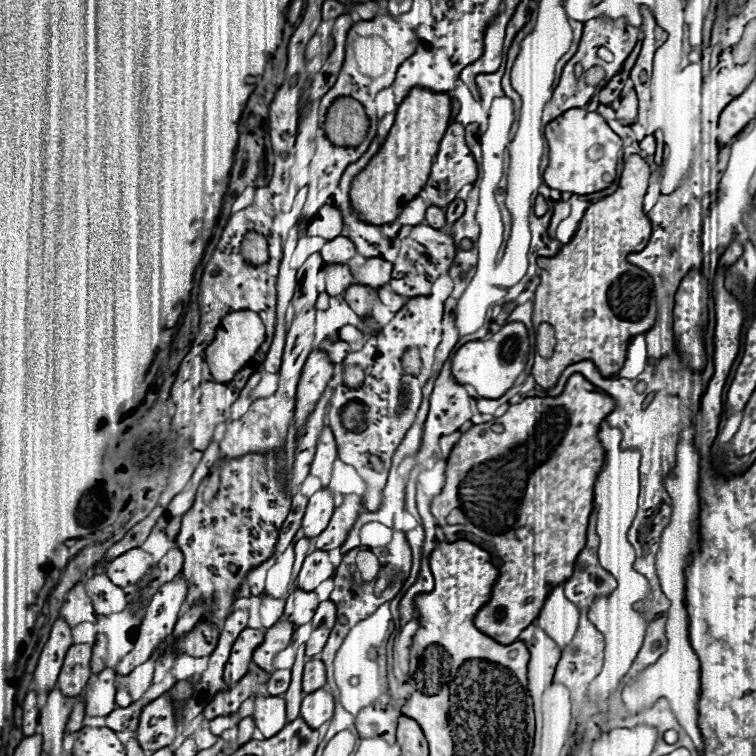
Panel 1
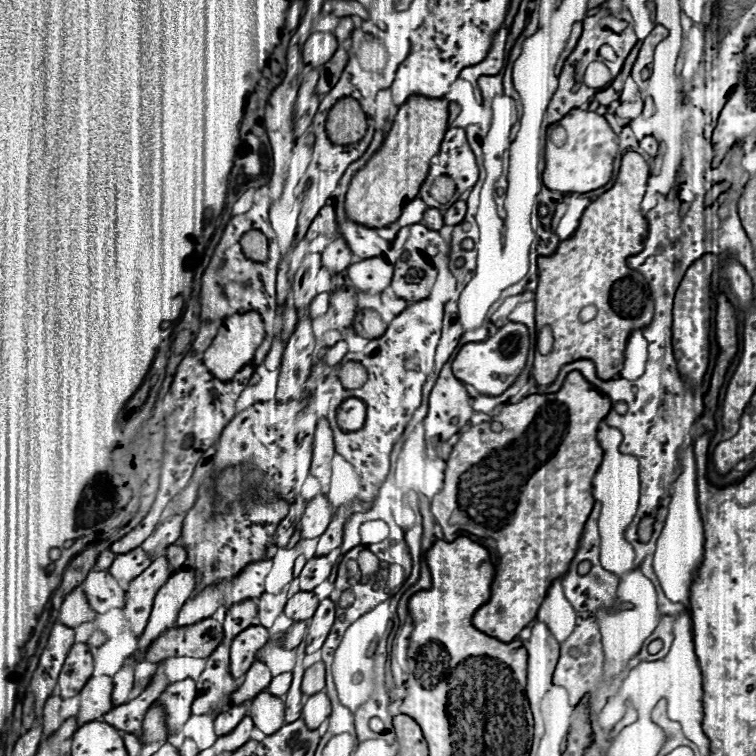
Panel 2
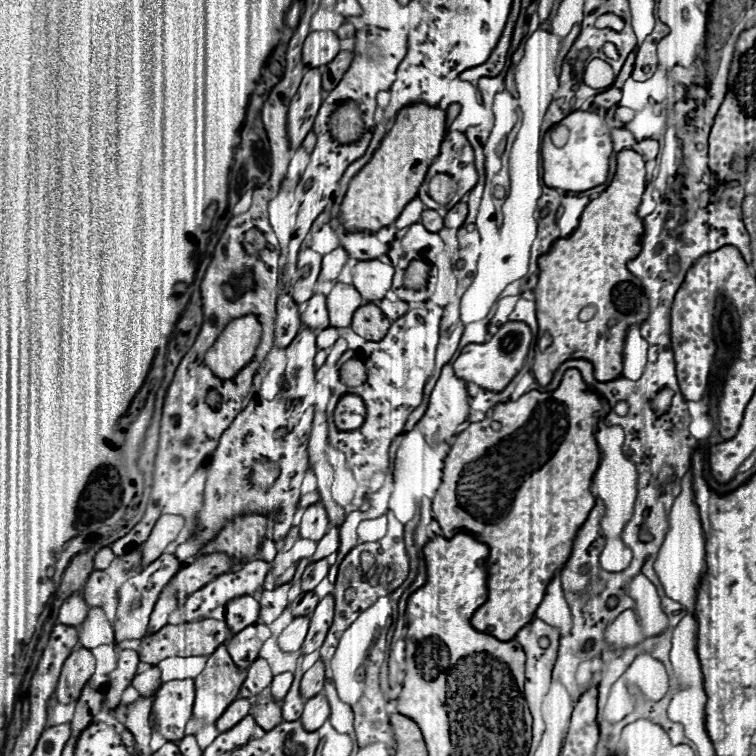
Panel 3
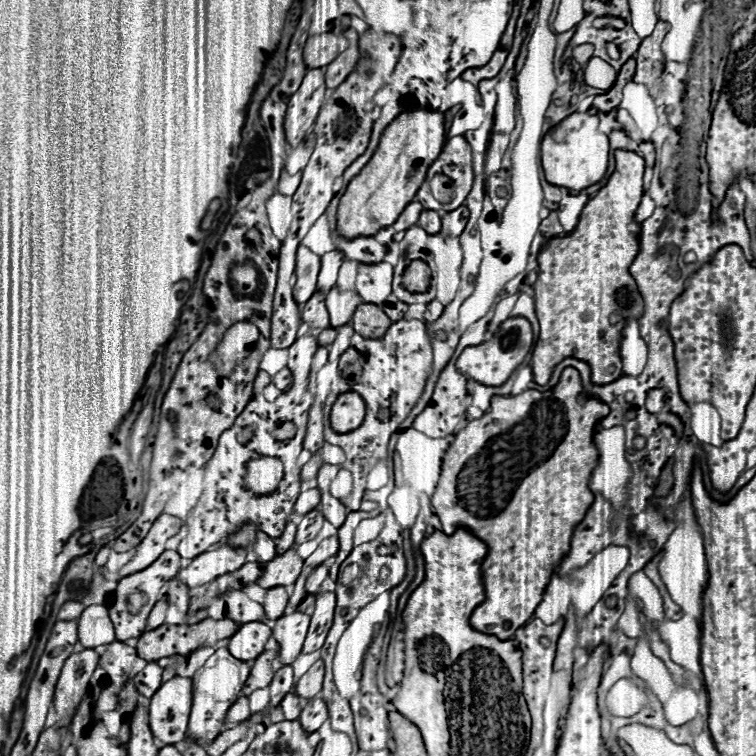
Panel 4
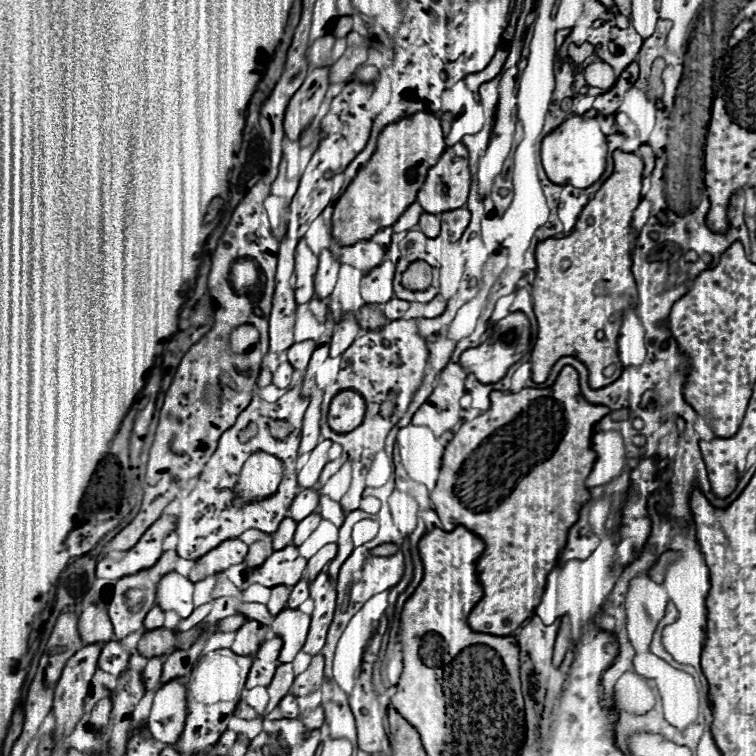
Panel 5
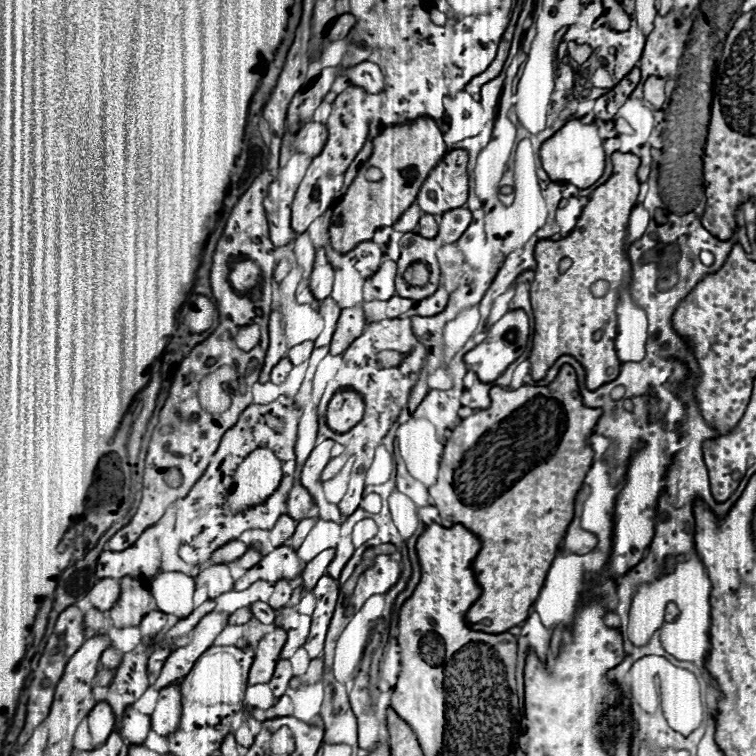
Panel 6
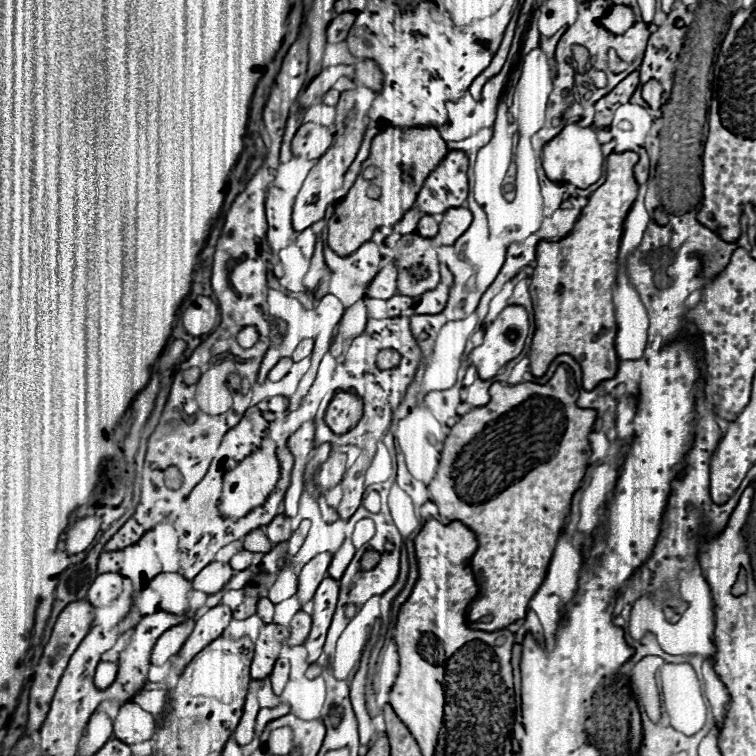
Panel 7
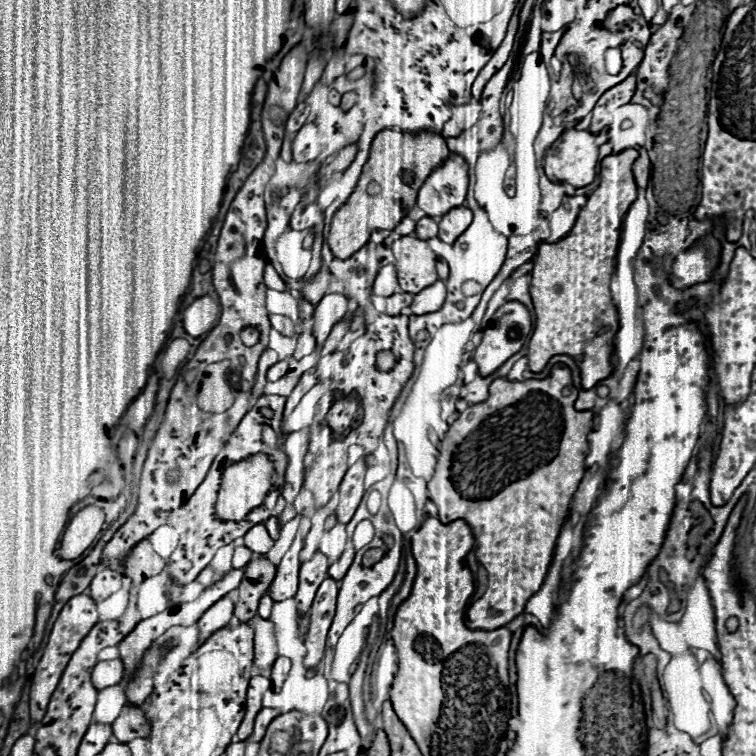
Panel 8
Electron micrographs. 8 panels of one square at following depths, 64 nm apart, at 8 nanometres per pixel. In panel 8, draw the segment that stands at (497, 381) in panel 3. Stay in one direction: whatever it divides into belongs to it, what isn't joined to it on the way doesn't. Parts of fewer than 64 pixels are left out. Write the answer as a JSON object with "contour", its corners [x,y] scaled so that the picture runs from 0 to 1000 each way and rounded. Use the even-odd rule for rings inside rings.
{"contour":[[[675,397],[664,402],[640,437],[635,458],[624,476],[632,481],[635,497],[648,497],[677,468],[683,468],[704,439],[704,421],[693,402]]]}

